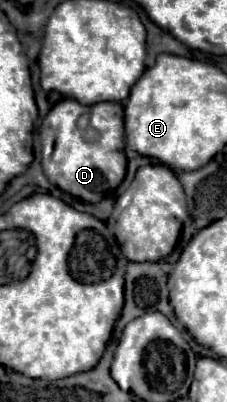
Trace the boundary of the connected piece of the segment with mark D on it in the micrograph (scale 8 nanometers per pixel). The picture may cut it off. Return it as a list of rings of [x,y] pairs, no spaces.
[[[62,99],[56,103],[43,120],[39,130],[42,143],[42,165],[49,181],[70,196],[98,203],[110,191],[114,191],[126,175],[126,155],[124,155],[124,109],[120,103],[100,103],[100,105],[80,105],[74,99]]]

